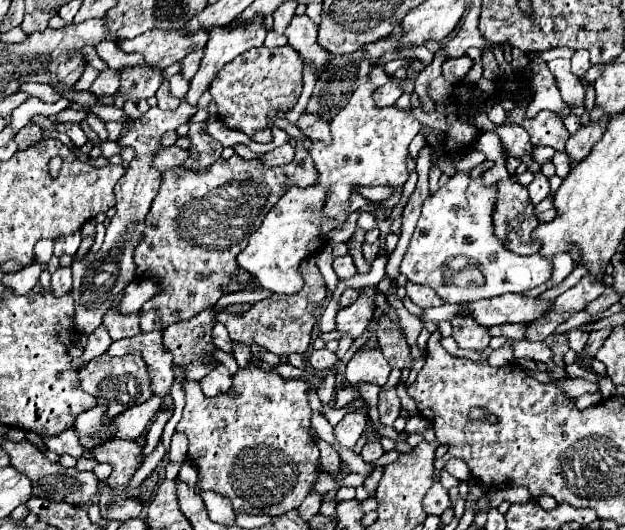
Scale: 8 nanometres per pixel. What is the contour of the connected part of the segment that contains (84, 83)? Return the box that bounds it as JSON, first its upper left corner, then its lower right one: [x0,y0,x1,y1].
[75,64,99,91]

